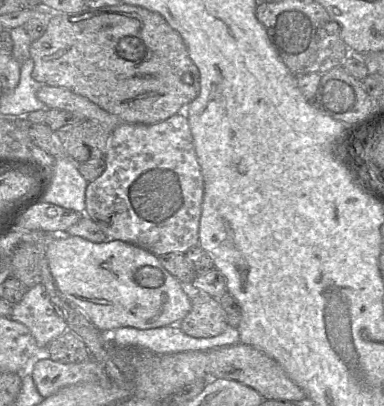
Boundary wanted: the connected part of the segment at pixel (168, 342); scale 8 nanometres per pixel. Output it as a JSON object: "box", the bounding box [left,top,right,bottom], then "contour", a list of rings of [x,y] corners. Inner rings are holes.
{"box":[108,325,239,354],"contour":[[[178,325],[151,329],[123,327],[108,334],[115,347],[136,347],[156,354],[184,351],[208,351],[239,343],[236,327],[228,326],[221,334],[210,338],[194,338],[185,334]]]}

